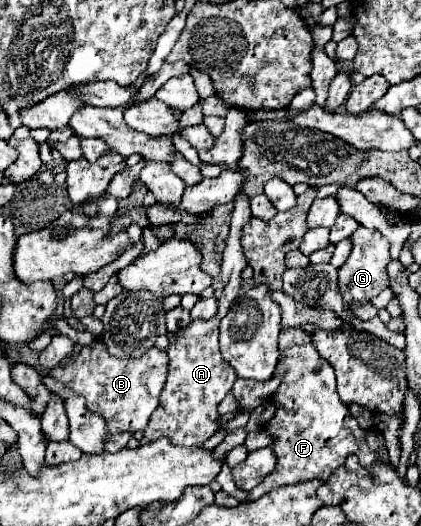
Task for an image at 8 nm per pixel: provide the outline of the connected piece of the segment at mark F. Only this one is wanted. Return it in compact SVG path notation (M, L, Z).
M283 328L279 332L279 362L273 376L281 380L279 390L269 396L277 410L275 416L263 424L263 430L273 438L269 448L277 454L277 464L275 470L249 492L249 500L257 500L285 484L299 484L313 478L325 482L349 454L357 454L365 468L375 462L375 454L365 444L365 430L359 428L357 420L339 400L331 364L319 356L305 330Z

